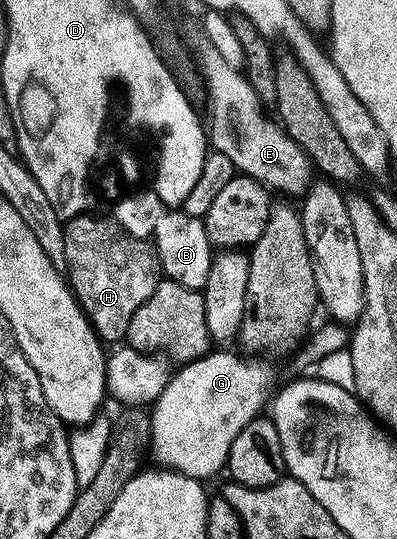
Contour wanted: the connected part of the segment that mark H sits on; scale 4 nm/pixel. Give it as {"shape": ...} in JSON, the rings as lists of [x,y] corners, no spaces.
{"shape":[[[87,213],[79,214],[64,224],[63,246],[65,277],[74,297],[99,339],[113,345],[124,340],[135,311],[154,294],[161,270],[154,246],[148,240],[126,233],[113,235],[114,226],[108,223],[96,221]]]}

